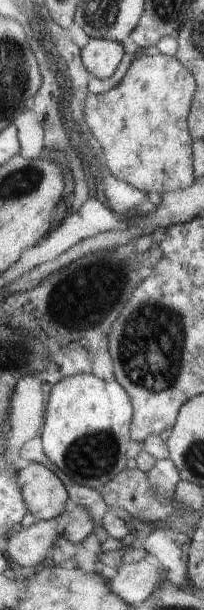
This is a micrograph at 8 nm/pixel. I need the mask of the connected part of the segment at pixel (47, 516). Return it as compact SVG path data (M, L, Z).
M37 462L21 463L16 484L22 491L26 510L39 521L57 519L67 502L67 490L49 468Z

